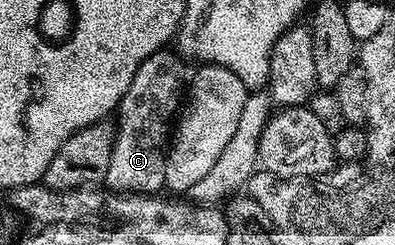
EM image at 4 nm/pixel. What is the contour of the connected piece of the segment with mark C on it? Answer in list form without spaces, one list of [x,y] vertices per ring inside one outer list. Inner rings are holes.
[[[168,48],[160,49],[139,63],[131,79],[131,87],[127,87],[123,99],[116,107],[117,134],[110,166],[103,180],[112,192],[157,195],[165,189],[167,142],[171,137],[175,114],[183,101],[183,86],[187,81],[187,73],[185,77],[185,69],[181,66],[182,58],[176,52],[169,52]]]

